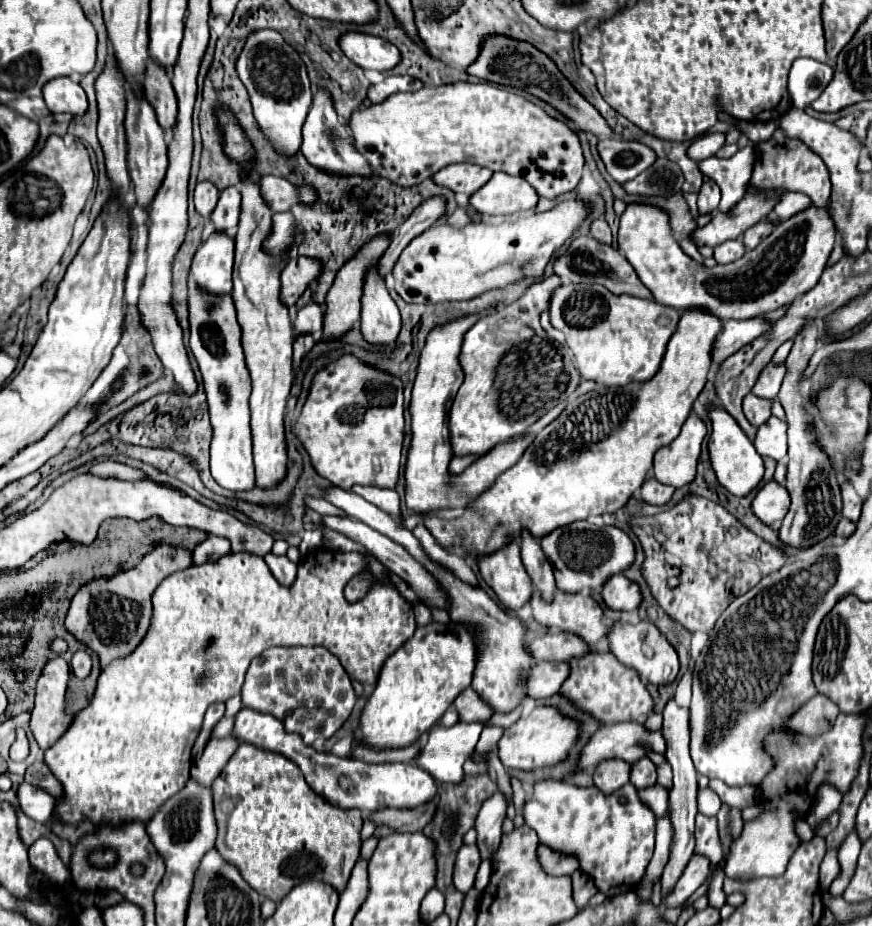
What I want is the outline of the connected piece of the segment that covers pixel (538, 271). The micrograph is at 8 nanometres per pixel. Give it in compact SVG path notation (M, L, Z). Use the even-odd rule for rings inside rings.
M567 199L545 213L533 213L519 219L505 219L499 223L469 223L461 229L451 225L439 225L433 229L427 229L419 237L415 237L397 259L391 275L395 277L395 291L401 295L407 303L441 303L441 301L463 301L473 299L475 295L493 289L493 287L505 287L511 281L517 279L531 279L541 277L545 265L553 259L553 251L557 251L581 225L585 215L589 213L589 207L583 201Z

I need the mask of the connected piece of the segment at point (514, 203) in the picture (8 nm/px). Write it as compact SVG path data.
M493 173L485 187L471 195L471 205L483 215L509 215L515 211L531 211L537 205L537 193L523 177Z

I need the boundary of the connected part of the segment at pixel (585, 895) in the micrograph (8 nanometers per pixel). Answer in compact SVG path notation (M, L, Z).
M575 871L573 875L573 897L579 909L585 909L589 899L597 893L597 887L593 883L593 879L589 875L585 875L583 871Z

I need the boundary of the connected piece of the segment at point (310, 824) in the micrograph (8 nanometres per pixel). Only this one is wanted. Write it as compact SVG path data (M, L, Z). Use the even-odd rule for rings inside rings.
M241 743L237 753L212 784L214 815L217 825L217 851L241 869L241 875L263 897L279 903L297 883L311 879L331 885L339 895L343 893L351 869L361 853L361 811L341 809L331 805L319 793L313 793L301 769L271 751Z

